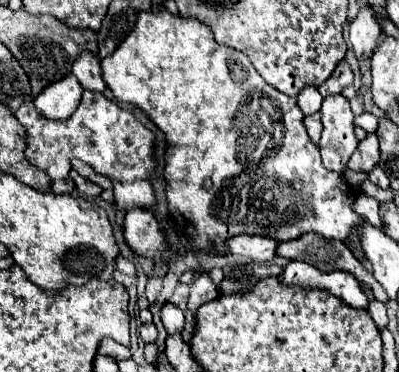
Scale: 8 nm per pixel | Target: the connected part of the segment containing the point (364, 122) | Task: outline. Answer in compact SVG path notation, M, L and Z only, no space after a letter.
M366 111L364 115L360 115L360 117L356 117L354 121L356 121L358 127L366 129L366 133L374 133L376 127L378 127L378 119L376 119L372 113L368 113L368 111Z

